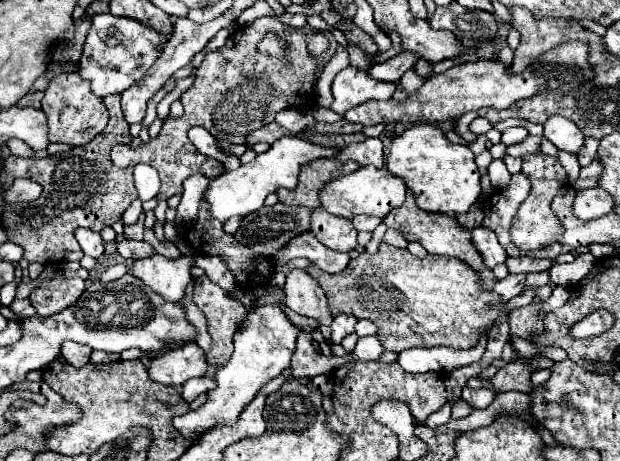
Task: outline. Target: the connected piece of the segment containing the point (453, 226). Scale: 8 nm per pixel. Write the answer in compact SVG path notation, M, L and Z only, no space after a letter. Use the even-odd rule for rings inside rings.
M407 189L407 197L405 197L405 203L401 207L395 207L393 211L389 211L385 217L383 217L383 223L387 227L393 227L397 231L401 231L405 235L407 241L417 241L421 243L429 253L435 253L435 255L451 255L451 257L457 257L461 261L465 261L469 267L473 267L481 279L483 279L483 285L485 289L493 289L495 285L495 275L491 269L483 267L483 259L479 259L479 253L475 251L475 247L471 247L471 243L467 243L467 229L461 229L455 221L455 217L449 217L449 215L443 215L443 213L427 213L423 209L417 207L415 203L415 195Z

